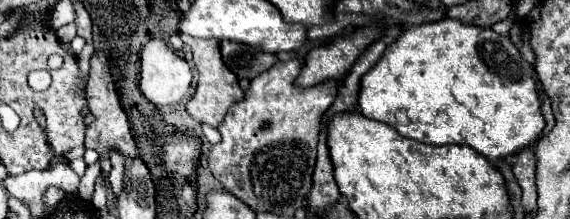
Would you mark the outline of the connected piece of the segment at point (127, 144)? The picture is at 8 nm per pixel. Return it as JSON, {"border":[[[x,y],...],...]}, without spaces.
{"border":[[[94,51],[92,59],[90,59],[90,73],[88,73],[88,85],[86,85],[86,97],[88,97],[88,105],[90,105],[90,113],[96,117],[94,123],[88,125],[86,131],[86,147],[92,147],[92,131],[96,133],[98,141],[104,141],[108,149],[116,149],[120,151],[124,157],[136,157],[138,149],[136,143],[132,139],[130,133],[130,125],[128,125],[128,117],[124,113],[124,109],[120,107],[120,99],[110,75],[110,67],[106,61],[106,55],[102,51]]]}

